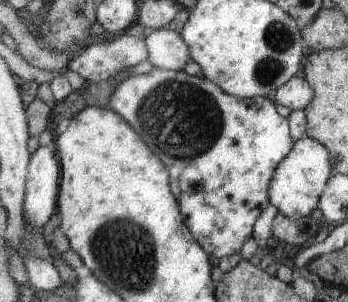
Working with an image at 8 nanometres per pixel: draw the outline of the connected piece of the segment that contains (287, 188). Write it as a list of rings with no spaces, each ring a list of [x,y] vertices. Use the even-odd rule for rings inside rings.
[[[304,136],[295,141],[295,146],[288,154],[288,158],[276,168],[276,172],[272,176],[268,190],[271,205],[289,219],[309,216],[318,208],[320,196],[332,175],[332,159],[328,149],[325,149],[319,141]]]

